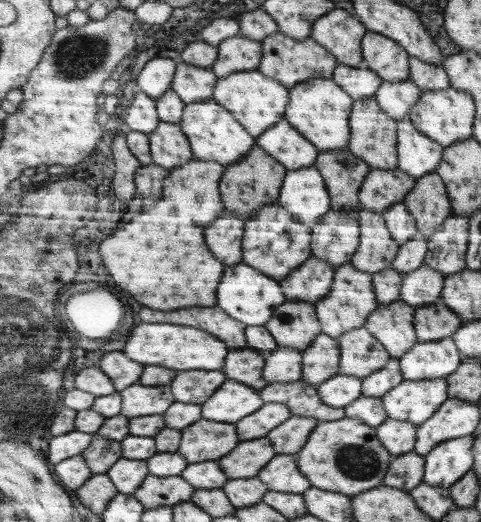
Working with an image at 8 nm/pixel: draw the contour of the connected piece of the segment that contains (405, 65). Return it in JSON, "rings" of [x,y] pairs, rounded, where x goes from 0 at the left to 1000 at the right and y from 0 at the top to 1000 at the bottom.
{"rings":[[[790,63],[757,69],[757,119],[763,132],[798,157],[852,153],[852,105],[830,80]]]}

